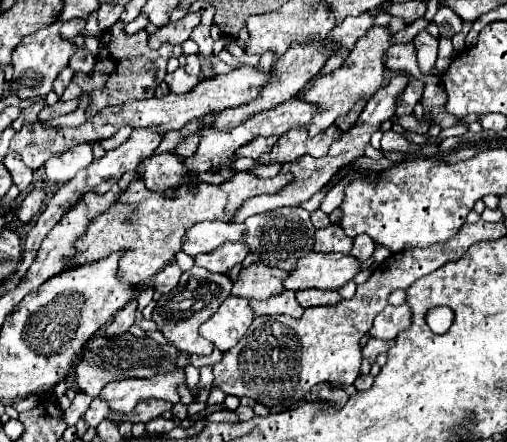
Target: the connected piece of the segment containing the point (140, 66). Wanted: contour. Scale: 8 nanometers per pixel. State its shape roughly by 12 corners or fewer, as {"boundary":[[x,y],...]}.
{"boundary":[[117,21],[99,37],[93,73],[75,75],[93,105],[153,97],[179,45]]}

